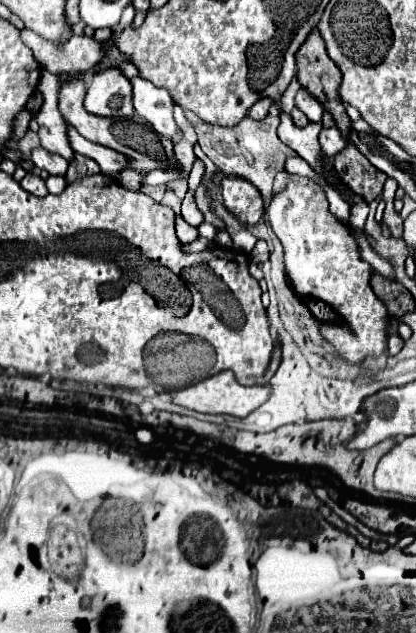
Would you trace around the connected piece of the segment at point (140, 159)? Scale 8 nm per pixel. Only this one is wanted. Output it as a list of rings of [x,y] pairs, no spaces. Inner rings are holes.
[[[69,73],[69,77],[65,77],[61,81],[61,89],[59,89],[59,111],[63,113],[63,117],[67,119],[67,123],[73,125],[85,139],[125,153],[129,159],[133,159],[133,165],[131,167],[133,169],[139,169],[139,171],[153,171],[153,169],[159,169],[159,167],[161,169],[169,169],[169,167],[175,165],[173,143],[169,139],[165,139],[163,135],[159,135],[147,123],[135,121],[133,117],[115,119],[115,117],[91,115],[83,107],[85,93],[87,93],[87,87],[85,87],[85,79],[83,79],[81,73]]]

